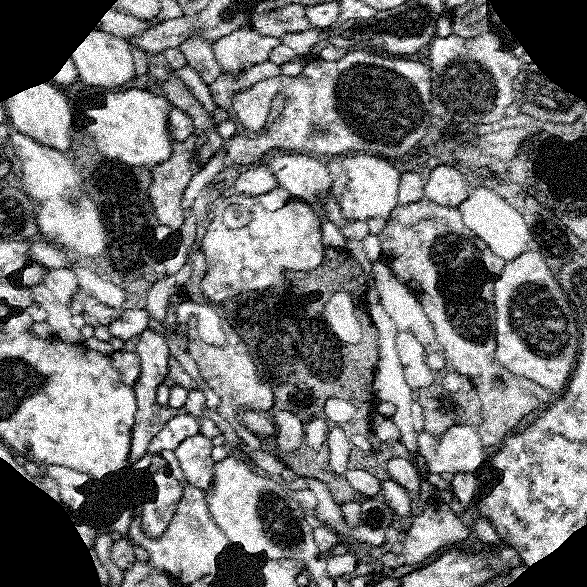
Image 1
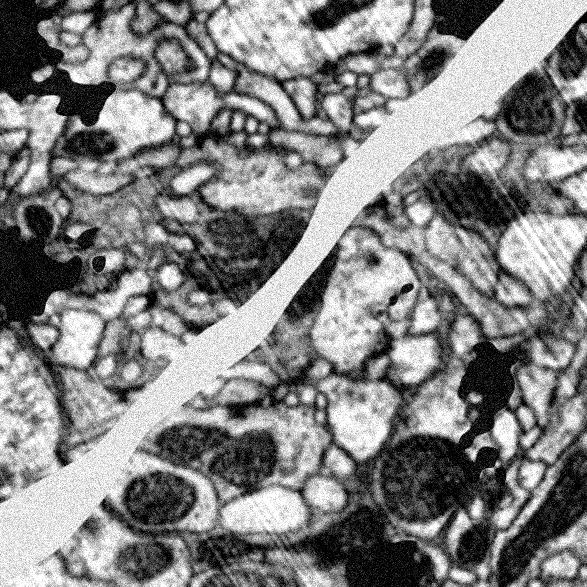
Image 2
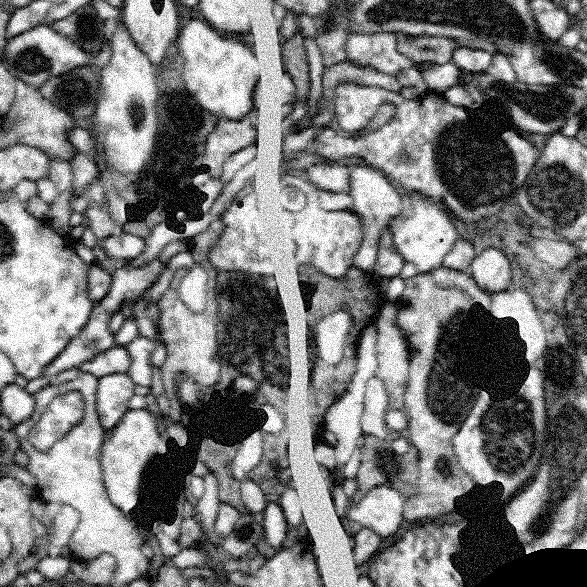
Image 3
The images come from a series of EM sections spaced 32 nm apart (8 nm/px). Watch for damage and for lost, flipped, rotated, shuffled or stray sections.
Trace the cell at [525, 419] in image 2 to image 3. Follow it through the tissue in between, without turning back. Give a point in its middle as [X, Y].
[412, 78]

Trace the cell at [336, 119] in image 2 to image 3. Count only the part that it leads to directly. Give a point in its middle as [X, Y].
[127, 246]

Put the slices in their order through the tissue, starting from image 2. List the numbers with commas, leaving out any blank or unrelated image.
2, 1, 3

